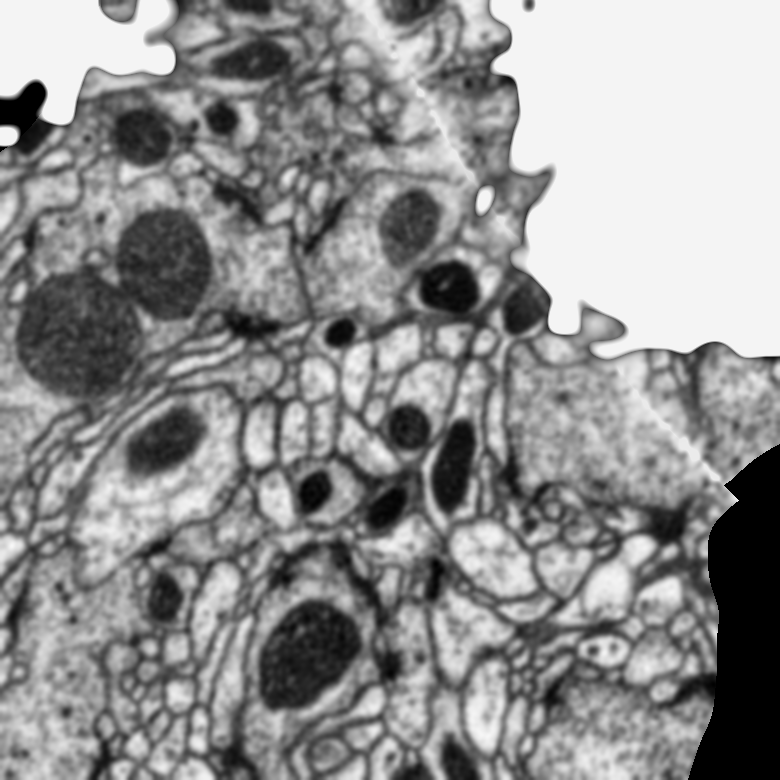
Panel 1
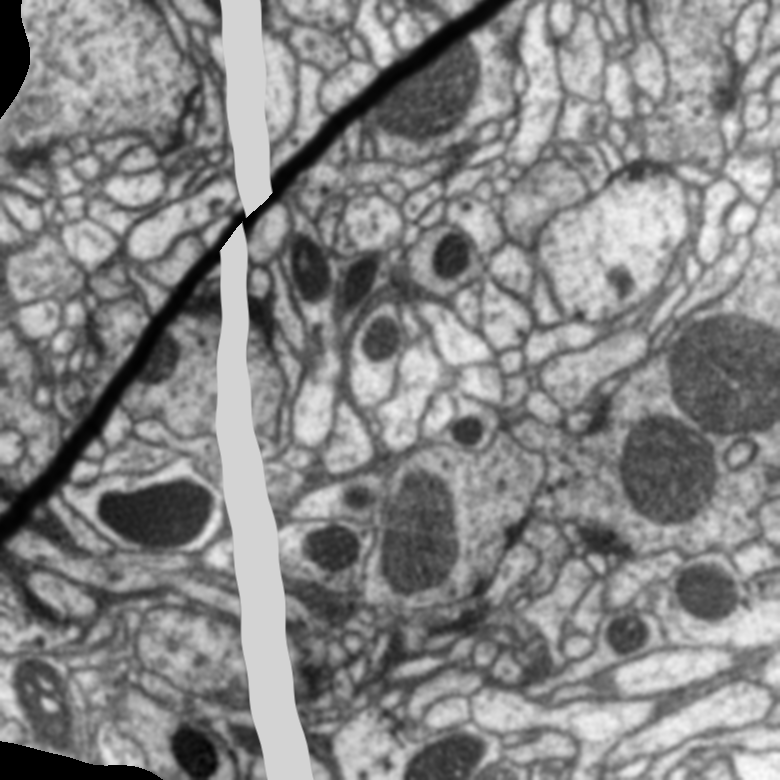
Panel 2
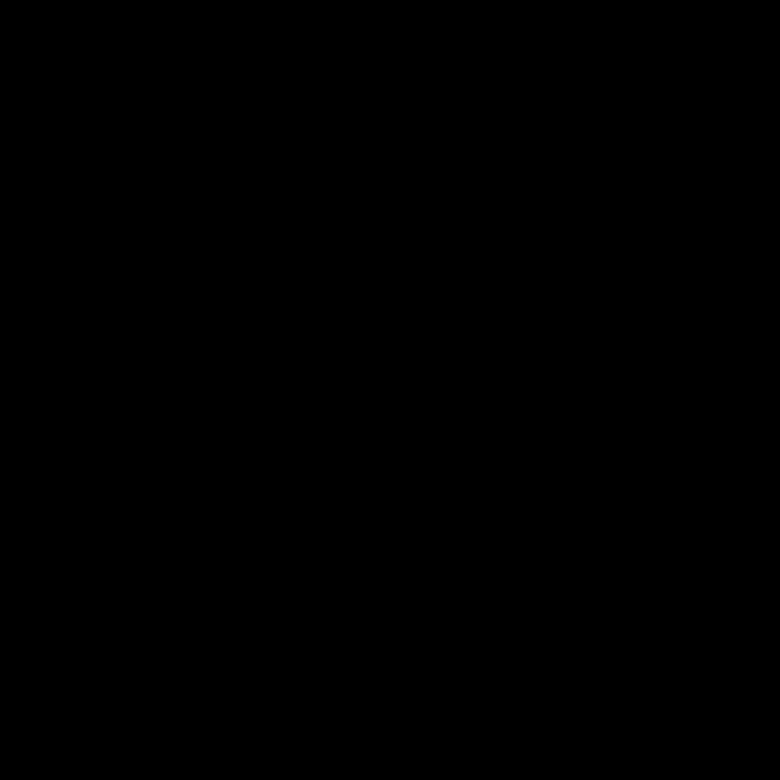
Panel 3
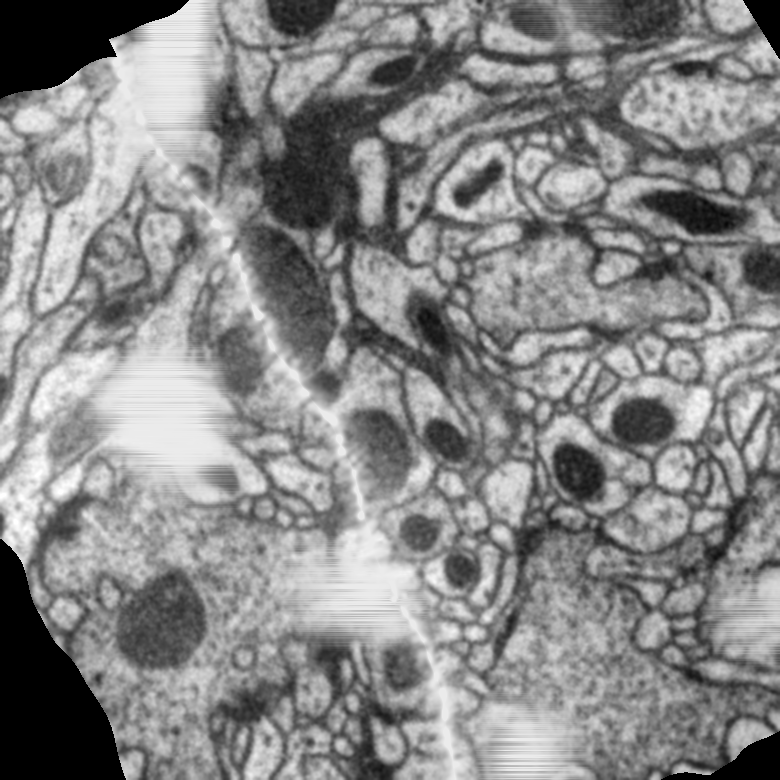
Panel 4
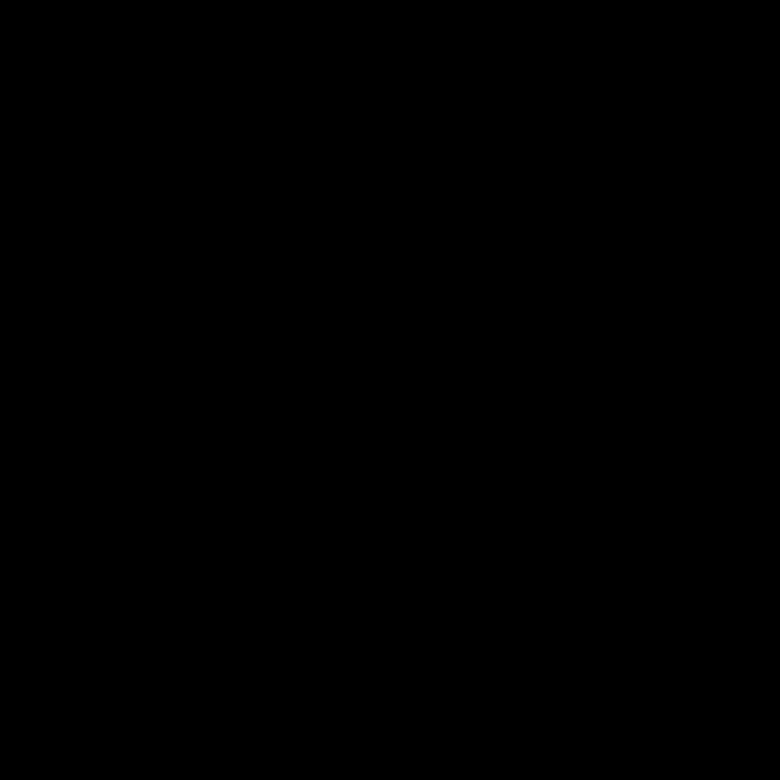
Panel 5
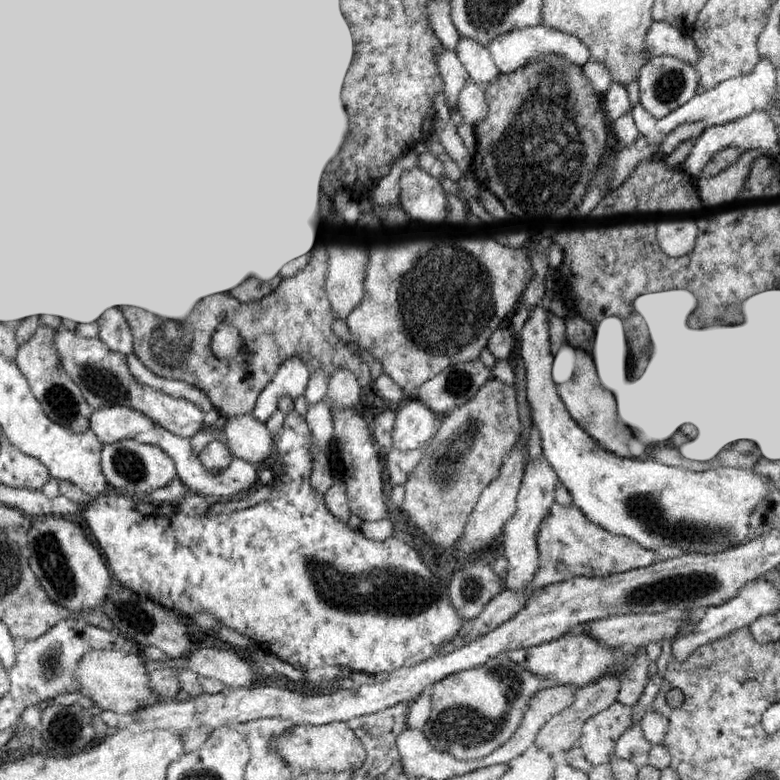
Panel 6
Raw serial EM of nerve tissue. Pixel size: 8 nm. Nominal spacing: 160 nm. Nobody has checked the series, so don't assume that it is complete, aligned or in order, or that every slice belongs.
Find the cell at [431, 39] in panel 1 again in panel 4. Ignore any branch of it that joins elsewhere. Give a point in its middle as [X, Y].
[161, 233]

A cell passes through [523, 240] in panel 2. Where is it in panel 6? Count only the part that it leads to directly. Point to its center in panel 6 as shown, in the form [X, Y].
[545, 131]

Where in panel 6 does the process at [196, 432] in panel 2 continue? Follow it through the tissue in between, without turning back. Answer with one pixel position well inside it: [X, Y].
[173, 325]

